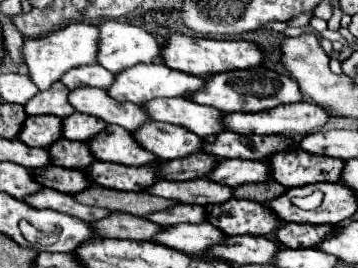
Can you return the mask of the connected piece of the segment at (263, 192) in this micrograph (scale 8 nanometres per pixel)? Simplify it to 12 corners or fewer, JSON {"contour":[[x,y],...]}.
{"contour":[[269,179],[267,183],[239,185],[235,199],[269,203],[287,189]]}

